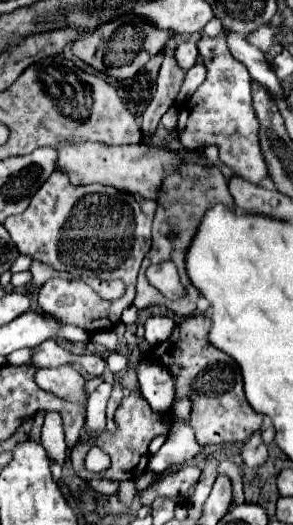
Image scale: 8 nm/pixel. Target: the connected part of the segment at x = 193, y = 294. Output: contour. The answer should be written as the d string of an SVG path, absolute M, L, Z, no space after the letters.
M181 164L181 168L167 176L165 178L165 188L159 192L159 208L157 208L157 214L155 214L155 220L153 220L153 246L149 250L149 254L145 256L143 260L143 266L141 266L141 272L139 272L139 282L137 282L137 296L133 300L133 306L135 308L147 308L147 306L153 306L153 304L165 304L169 310L173 310L177 316L191 316L197 308L197 298L201 296L199 290L195 286L191 286L191 280L187 278L187 272L185 268L181 268L181 280L187 288L187 296L185 300L177 300L177 302L169 302L165 300L165 296L161 296L161 292L157 288L153 288L147 278L145 278L145 270L149 268L149 264L157 264L161 260L175 260L175 258L183 258L185 260L185 254L187 254L187 246L193 242L197 230L199 230L199 224L205 216L205 212L215 206L215 204L223 204L227 206L229 210L235 210L235 200L227 188L227 182L221 174L219 168L215 166L203 166L203 164Z

